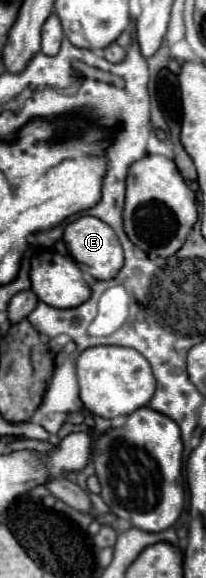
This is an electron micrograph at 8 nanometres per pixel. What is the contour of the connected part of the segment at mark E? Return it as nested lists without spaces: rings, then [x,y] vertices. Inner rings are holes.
[[[84,215],[76,221],[72,221],[64,231],[64,243],[66,243],[72,259],[76,263],[82,263],[80,267],[86,273],[90,273],[94,279],[104,279],[104,281],[114,279],[124,265],[124,251],[122,251],[122,245],[118,241],[116,233],[112,231],[110,225],[106,225],[104,221],[100,221],[96,217]]]

